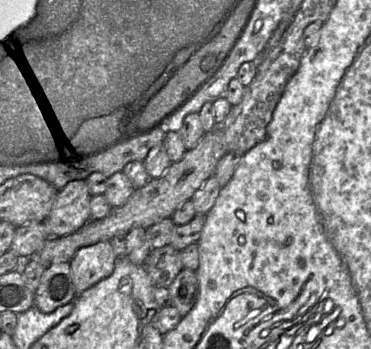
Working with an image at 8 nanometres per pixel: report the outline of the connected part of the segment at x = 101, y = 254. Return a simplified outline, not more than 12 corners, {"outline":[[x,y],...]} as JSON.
{"outline":[[110,241],[80,248],[70,261],[76,296],[109,277]]}

